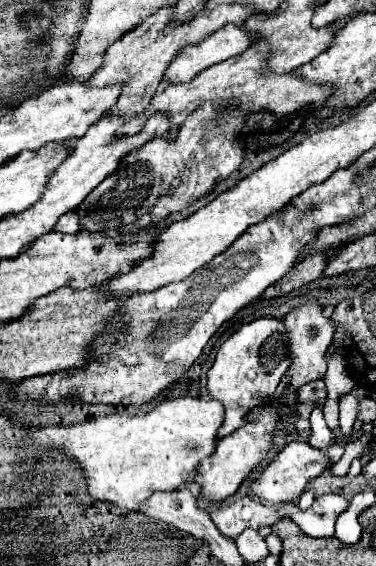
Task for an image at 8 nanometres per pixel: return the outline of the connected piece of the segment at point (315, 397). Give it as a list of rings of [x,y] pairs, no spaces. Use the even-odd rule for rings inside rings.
[[[321,379],[317,381],[311,381],[307,385],[303,385],[299,391],[297,391],[297,401],[299,401],[299,421],[295,423],[295,429],[299,431],[301,437],[309,437],[309,413],[313,411],[315,403],[321,403],[325,401],[327,397],[327,391],[325,391],[325,383]]]

